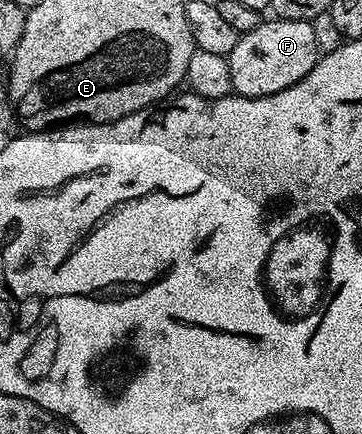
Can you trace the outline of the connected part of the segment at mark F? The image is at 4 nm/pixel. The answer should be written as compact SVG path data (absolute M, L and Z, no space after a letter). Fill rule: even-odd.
M268 18L254 30L243 33L228 57L232 90L238 96L269 96L294 86L316 65L318 49L312 22Z

